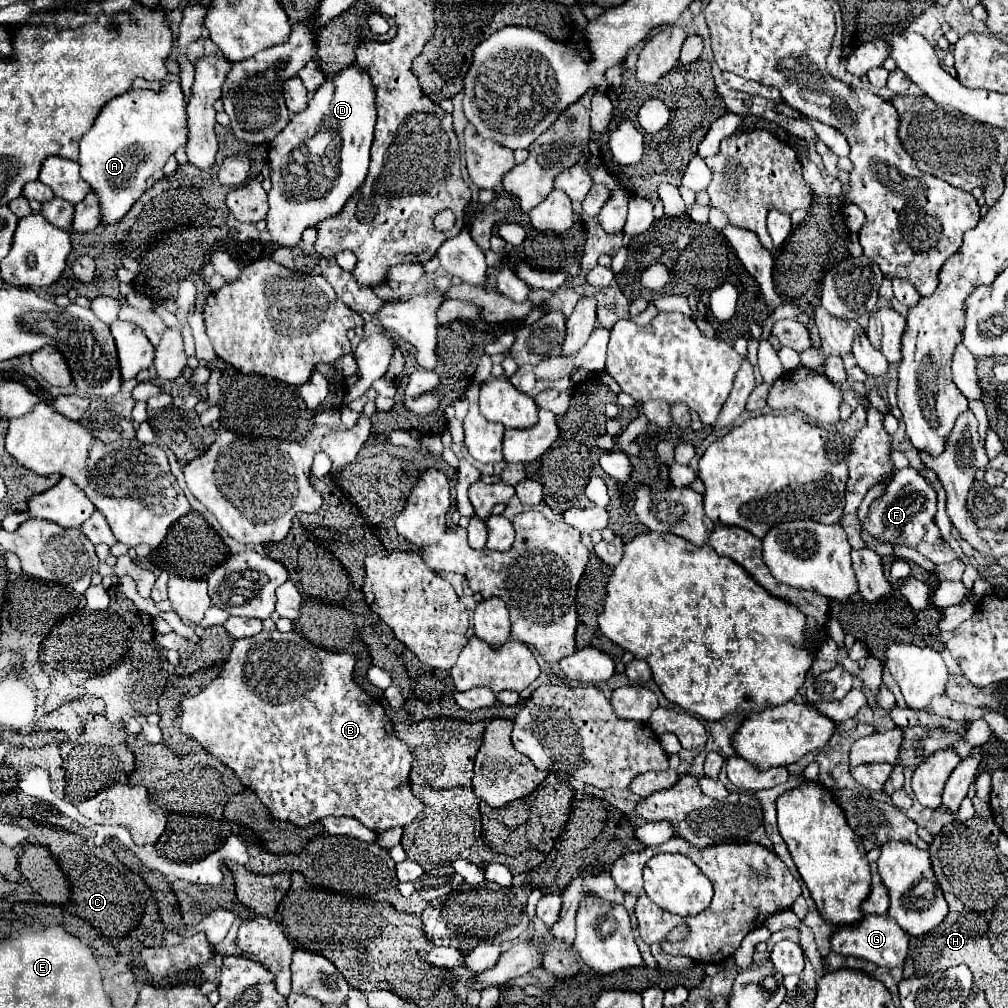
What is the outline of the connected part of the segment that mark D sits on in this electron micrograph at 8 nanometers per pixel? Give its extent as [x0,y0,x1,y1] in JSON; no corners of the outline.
[268,62,376,246]

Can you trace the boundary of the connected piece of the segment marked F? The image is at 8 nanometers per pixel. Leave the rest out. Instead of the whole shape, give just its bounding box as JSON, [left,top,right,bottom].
[862,468,944,546]

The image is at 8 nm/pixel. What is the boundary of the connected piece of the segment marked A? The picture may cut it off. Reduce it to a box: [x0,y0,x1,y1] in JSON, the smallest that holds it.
[80,82,186,226]

